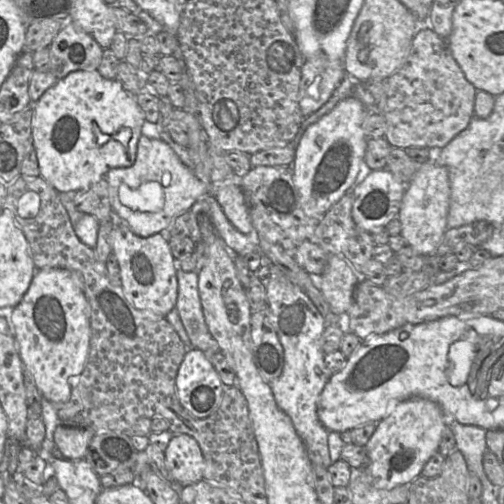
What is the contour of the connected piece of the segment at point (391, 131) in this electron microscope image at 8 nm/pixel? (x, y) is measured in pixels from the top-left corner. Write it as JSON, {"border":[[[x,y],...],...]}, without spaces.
{"border":[[[431,28],[419,29],[405,62],[385,80],[384,138],[392,147],[441,150],[469,126],[477,91],[455,61],[447,40]]]}

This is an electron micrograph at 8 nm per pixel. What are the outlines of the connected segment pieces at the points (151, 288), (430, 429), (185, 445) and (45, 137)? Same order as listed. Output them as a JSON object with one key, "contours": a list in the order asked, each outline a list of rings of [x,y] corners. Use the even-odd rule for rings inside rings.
{"contours":[[[[114,212],[111,214],[111,222],[111,250],[119,264],[121,287],[126,299],[139,310],[165,317],[176,307],[178,295],[175,258],[169,242],[161,233],[149,237],[135,235]]],[[[410,397],[394,403],[389,414],[380,420],[365,445],[367,464],[374,486],[393,489],[409,485],[421,475],[430,457],[438,450],[442,433],[447,427],[446,417],[439,405],[422,397]]],[[[174,434],[164,453],[166,467],[173,481],[184,487],[203,479],[204,458],[193,437]]],[[[77,70],[58,79],[33,104],[32,141],[38,159],[40,176],[58,193],[76,192],[88,189],[104,178],[112,168],[130,167],[136,158],[137,144],[141,136],[145,117],[135,96],[126,92],[116,79],[105,79],[97,70]],[[120,128],[131,130],[127,145],[122,145],[112,135]]]]}

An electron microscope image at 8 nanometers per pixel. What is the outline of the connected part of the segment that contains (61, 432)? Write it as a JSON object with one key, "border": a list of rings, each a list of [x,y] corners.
{"border":[[[59,424],[54,432],[54,442],[66,459],[81,460],[94,435],[91,429]]]}

